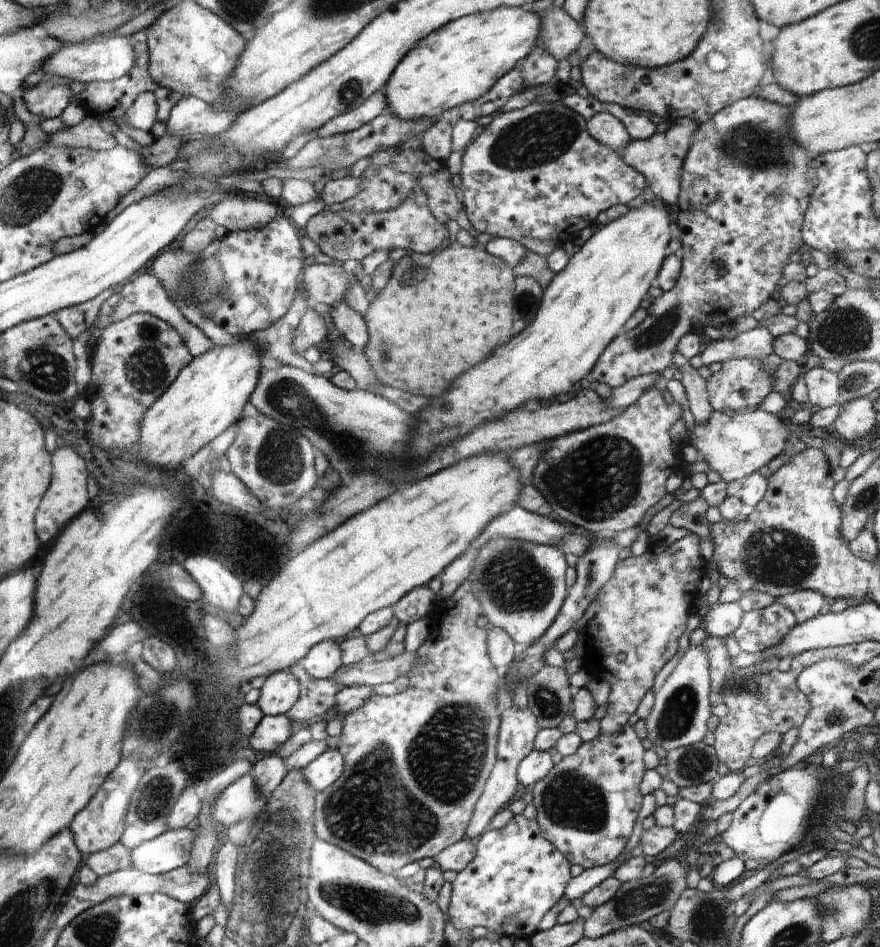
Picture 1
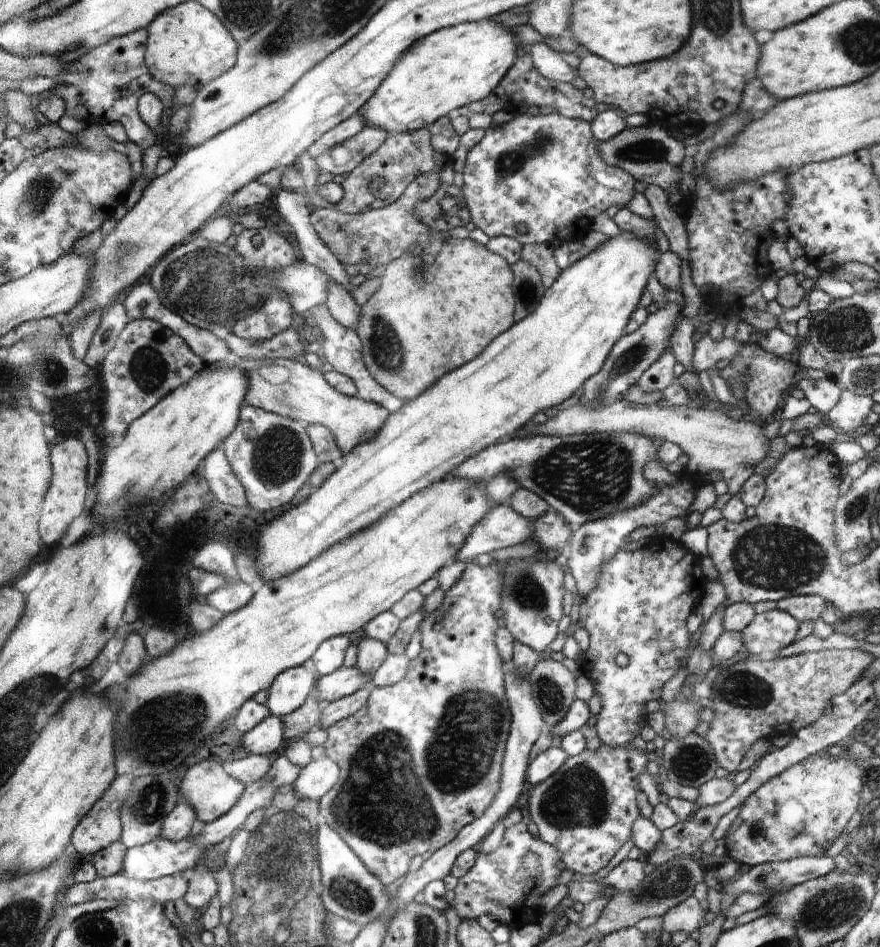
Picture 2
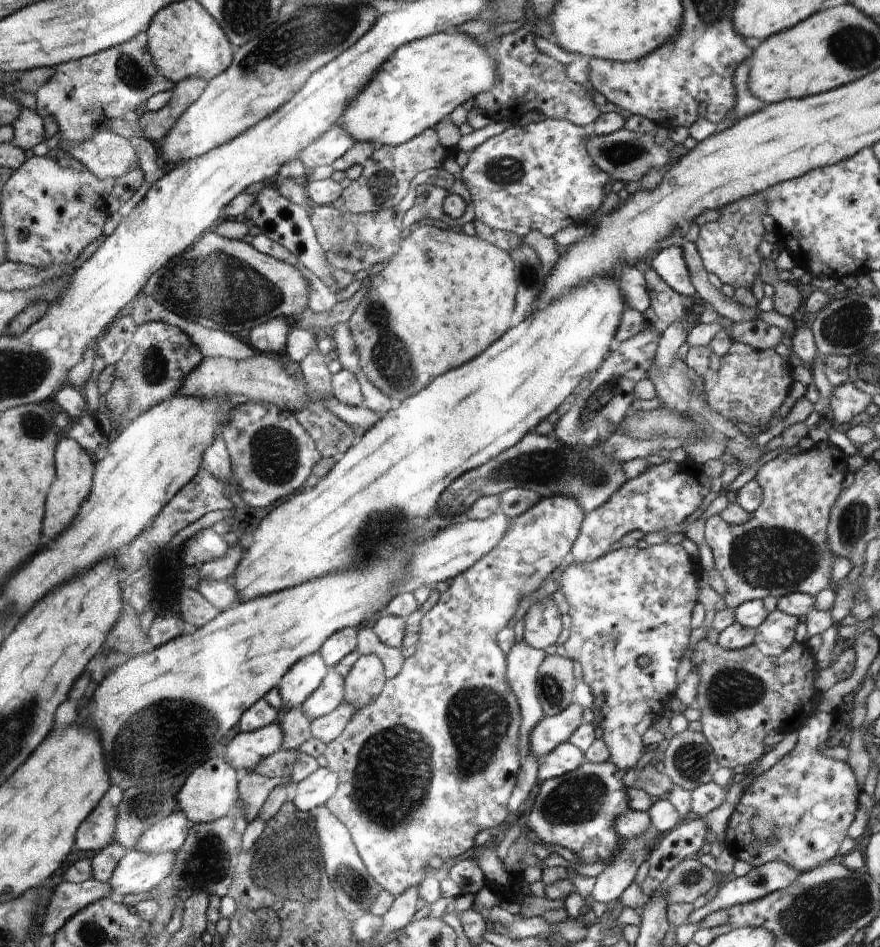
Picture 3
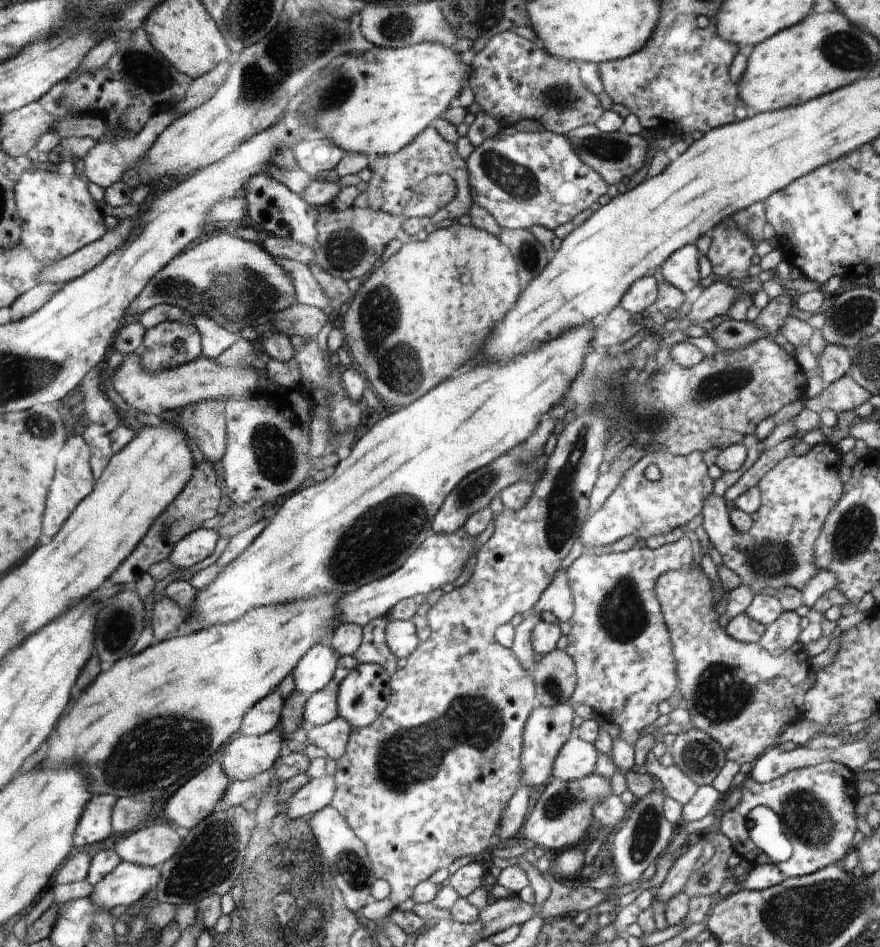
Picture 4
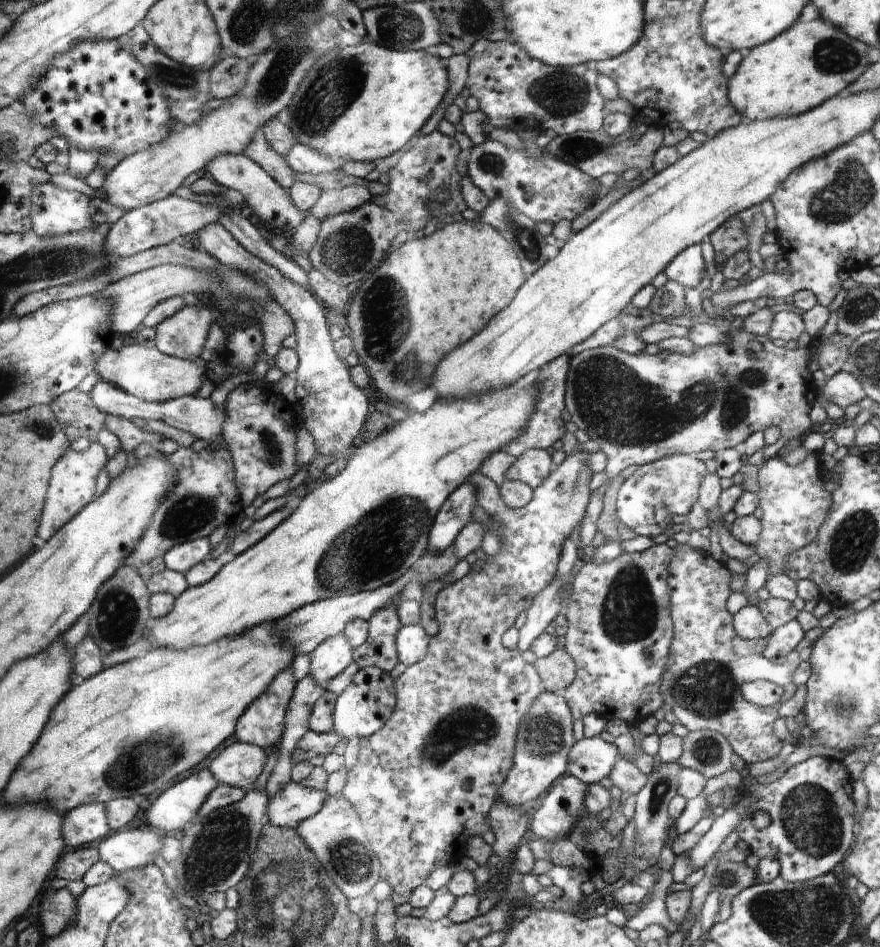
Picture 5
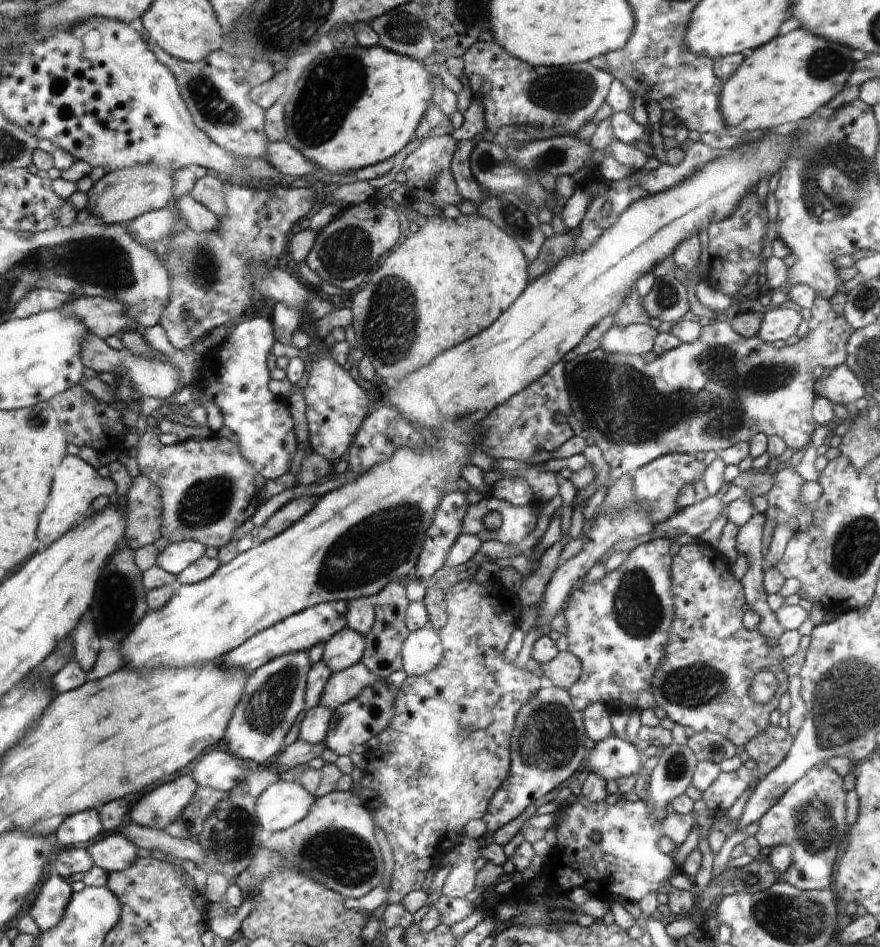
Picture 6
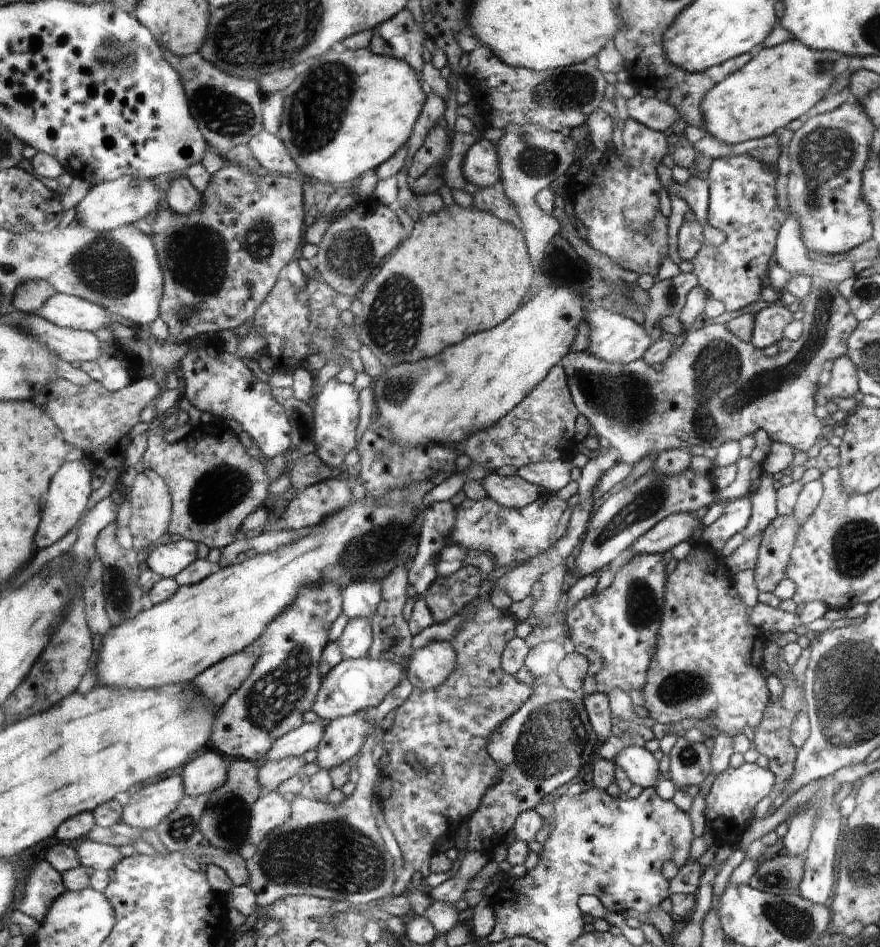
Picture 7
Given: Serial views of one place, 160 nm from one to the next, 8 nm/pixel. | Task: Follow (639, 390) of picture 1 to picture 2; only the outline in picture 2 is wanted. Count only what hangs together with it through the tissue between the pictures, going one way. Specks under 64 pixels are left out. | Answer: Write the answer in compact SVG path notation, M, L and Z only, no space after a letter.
M671 348L664 351L664 354L652 366L649 366L638 379L640 388L646 392L653 390L662 392L675 380L674 366L676 366L676 362L676 357Z

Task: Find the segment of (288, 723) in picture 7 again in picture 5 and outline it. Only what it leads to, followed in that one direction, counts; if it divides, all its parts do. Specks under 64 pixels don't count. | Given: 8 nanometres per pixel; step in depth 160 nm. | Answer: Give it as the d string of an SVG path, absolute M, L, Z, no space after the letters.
M288 667L286 670L282 670L280 674L275 678L273 682L270 682L270 686L265 693L262 693L249 709L245 711L242 718L237 722L236 738L239 742L246 742L247 744L254 744L262 750L272 752L274 750L274 744L280 740L282 732L284 732L284 722L286 717L286 708L288 708L288 702L292 698L292 692L294 692L294 686L296 686L296 680L292 676L292 668Z

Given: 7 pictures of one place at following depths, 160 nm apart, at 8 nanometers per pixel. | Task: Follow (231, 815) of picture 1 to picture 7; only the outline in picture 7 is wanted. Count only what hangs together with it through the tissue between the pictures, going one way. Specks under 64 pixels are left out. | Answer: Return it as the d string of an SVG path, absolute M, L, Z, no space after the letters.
M168 776L150 786L140 787L128 796L122 821L140 831L154 830L178 807L186 795L181 776Z

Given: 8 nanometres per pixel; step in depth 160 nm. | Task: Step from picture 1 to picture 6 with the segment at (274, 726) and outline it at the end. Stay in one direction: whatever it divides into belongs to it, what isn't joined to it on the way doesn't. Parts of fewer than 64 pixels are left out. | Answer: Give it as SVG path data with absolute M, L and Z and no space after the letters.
M213 751L202 756L202 760L192 772L192 778L198 782L198 786L229 792L244 778L248 778L246 774L253 767L252 762L233 756L229 752Z

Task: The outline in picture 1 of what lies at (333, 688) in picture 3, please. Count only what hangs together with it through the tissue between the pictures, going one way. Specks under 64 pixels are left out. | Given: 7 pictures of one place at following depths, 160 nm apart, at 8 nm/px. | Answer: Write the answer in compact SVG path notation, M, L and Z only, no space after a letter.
M402 653L396 658L375 661L366 658L353 664L352 666L340 667L333 678L338 684L344 687L353 687L358 685L379 685L392 682L400 673L410 672L415 665L417 654Z

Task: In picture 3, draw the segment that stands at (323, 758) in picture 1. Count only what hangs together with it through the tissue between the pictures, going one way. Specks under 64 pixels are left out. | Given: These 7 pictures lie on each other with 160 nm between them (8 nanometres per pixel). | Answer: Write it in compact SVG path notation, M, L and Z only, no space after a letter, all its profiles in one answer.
M319 767L304 780L296 784L296 796L292 802L302 811L313 812L316 807L324 805L334 794L337 776L328 767Z

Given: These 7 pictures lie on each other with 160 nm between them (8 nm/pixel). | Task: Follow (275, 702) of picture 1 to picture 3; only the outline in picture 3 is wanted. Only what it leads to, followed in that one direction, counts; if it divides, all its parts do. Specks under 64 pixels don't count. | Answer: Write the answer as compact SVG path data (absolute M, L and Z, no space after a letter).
M320 652L310 654L309 657L302 658L298 661L284 677L281 678L280 684L277 685L282 696L282 709L292 709L302 706L303 702L321 685L322 679L327 676L329 666L320 656Z

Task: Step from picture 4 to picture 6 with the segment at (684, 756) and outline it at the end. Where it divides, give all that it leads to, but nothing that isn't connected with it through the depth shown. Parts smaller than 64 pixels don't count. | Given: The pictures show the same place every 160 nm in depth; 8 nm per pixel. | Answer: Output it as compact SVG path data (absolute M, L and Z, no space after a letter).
M707 731L693 734L687 738L686 745L692 750L697 762L720 764L739 753L739 748L734 746L730 740L720 734Z

